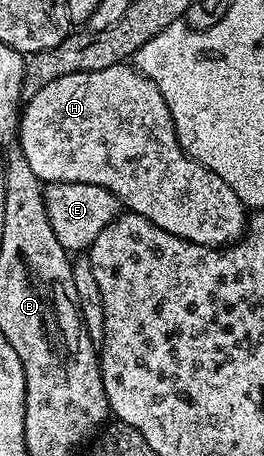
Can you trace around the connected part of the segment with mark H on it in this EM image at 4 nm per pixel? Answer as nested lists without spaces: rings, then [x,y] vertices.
[[[120,64],[97,72],[73,72],[69,76],[61,76],[57,80],[45,84],[41,88],[41,92],[37,92],[37,96],[26,99],[25,105],[22,107],[19,143],[25,152],[25,160],[29,160],[29,168],[44,184],[53,182],[97,184],[101,188],[113,192],[113,196],[119,199],[120,203],[130,213],[145,216],[145,220],[157,224],[157,228],[161,228],[178,238],[189,240],[193,244],[222,248],[231,245],[232,242],[238,242],[243,236],[248,220],[243,201],[239,199],[237,192],[233,192],[233,188],[229,188],[229,184],[225,184],[225,180],[221,180],[221,176],[217,176],[209,168],[205,168],[200,162],[193,160],[183,151],[177,140],[177,132],[173,128],[169,104],[165,104],[165,98],[161,96],[157,86],[145,75],[139,73],[134,65]]]

